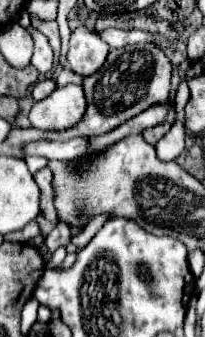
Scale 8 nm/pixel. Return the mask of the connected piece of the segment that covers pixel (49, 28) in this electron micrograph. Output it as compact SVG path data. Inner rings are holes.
M30 16L31 24L37 30L40 30L42 34L46 34L48 41L53 50L60 50L61 38L59 34L59 28L56 21L42 21L34 16Z

